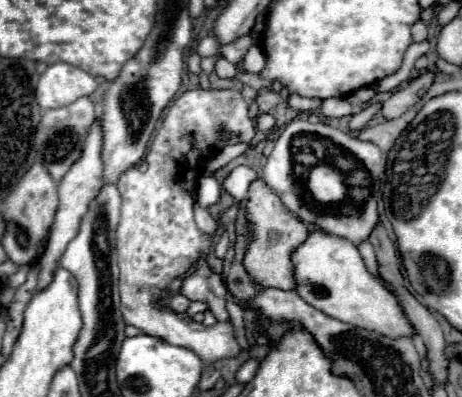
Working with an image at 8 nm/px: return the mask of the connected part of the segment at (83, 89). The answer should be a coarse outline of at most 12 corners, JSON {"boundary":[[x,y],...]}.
{"boundary":[[69,63],[39,77],[35,99],[57,109],[91,95],[97,81]]}

